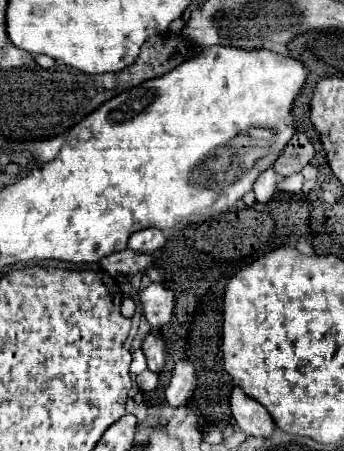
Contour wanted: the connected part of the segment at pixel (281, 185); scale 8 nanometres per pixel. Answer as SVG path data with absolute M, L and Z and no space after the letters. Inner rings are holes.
M294 173L294 175L288 175L288 177L282 177L278 181L278 189L282 191L288 191L288 193L300 193L302 191L302 173Z

